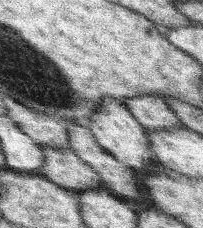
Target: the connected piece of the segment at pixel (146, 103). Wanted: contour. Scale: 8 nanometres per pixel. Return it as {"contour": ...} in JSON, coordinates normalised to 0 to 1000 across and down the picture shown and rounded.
{"contour":[[[778,417],[655,421],[650,430],[616,430],[601,452],[719,570],[916,557],[808,447],[808,434]]]}

